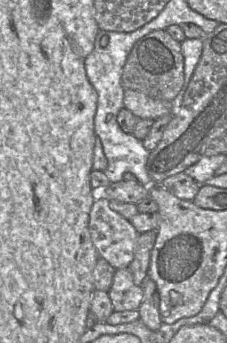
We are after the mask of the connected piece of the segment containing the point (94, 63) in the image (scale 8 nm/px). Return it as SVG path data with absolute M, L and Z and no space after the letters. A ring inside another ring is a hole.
M140 28L133 32L114 32L99 30L96 36L94 48L92 52L86 57L84 66L87 78L92 84L98 94L97 109L94 117L94 132L97 138L100 139L104 154L107 158L108 164L105 174L111 182L119 182L123 180L126 172L135 176L135 178L142 185L150 188L153 185L150 178L146 163L149 152L142 144L142 141L134 137L133 134L128 134L122 131L118 122L117 115L121 109L124 108L124 88L122 86L122 71L127 57L137 41L131 40L112 40L111 34L114 35L131 35L141 30ZM101 35L108 35L110 40L105 47L102 46Z

